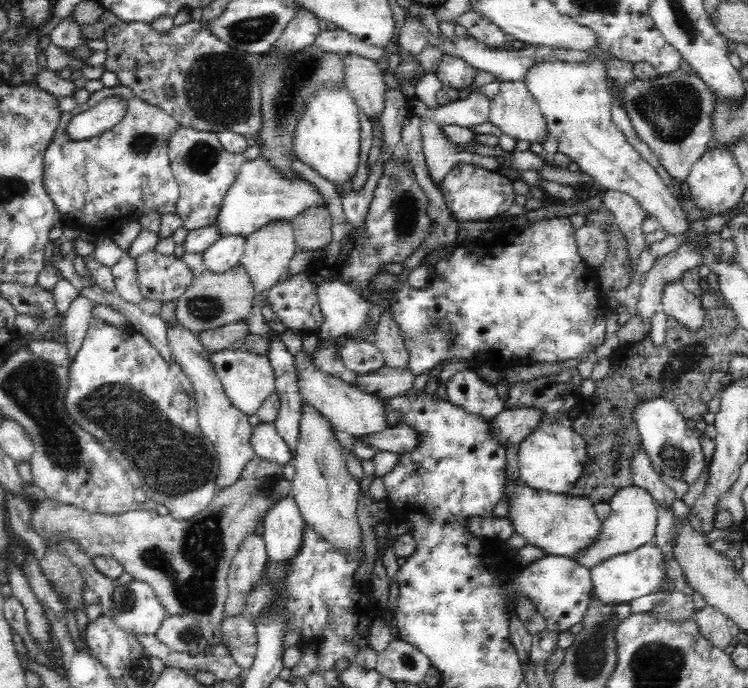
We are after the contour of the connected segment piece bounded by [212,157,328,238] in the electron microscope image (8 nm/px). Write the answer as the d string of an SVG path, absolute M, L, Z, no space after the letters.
M257 157L246 161L241 167L236 180L230 185L220 202L219 215L214 227L218 235L242 236L246 238L255 230L260 230L268 223L276 220L292 220L294 216L312 207L328 208L328 200L324 200L324 192L312 184L312 180L304 180L300 172L285 173L276 169L270 162Z

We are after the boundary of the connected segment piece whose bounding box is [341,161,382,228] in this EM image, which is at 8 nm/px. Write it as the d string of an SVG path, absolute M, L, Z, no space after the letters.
M377 161L368 175L364 189L361 192L349 191L341 195L343 212L352 226L364 226L364 218L372 200L372 192L376 188L376 180L380 178L380 161Z

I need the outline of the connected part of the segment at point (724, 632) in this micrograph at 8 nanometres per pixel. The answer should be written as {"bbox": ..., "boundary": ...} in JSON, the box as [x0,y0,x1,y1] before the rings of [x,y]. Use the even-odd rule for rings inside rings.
{"bbox":[694,605,732,649],"boundary":[[[706,605],[697,609],[694,614],[696,624],[699,625],[700,635],[718,648],[724,649],[730,645],[732,635],[726,622],[728,617],[713,606]]]}

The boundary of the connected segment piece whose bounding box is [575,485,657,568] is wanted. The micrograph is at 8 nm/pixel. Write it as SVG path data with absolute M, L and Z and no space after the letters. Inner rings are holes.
M629 486L618 489L618 492L609 500L611 513L601 525L601 533L597 535L597 540L585 549L582 553L577 553L576 562L582 567L594 567L595 564L602 563L611 556L624 554L640 548L643 544L655 540L657 528L657 509L652 495L640 486Z

